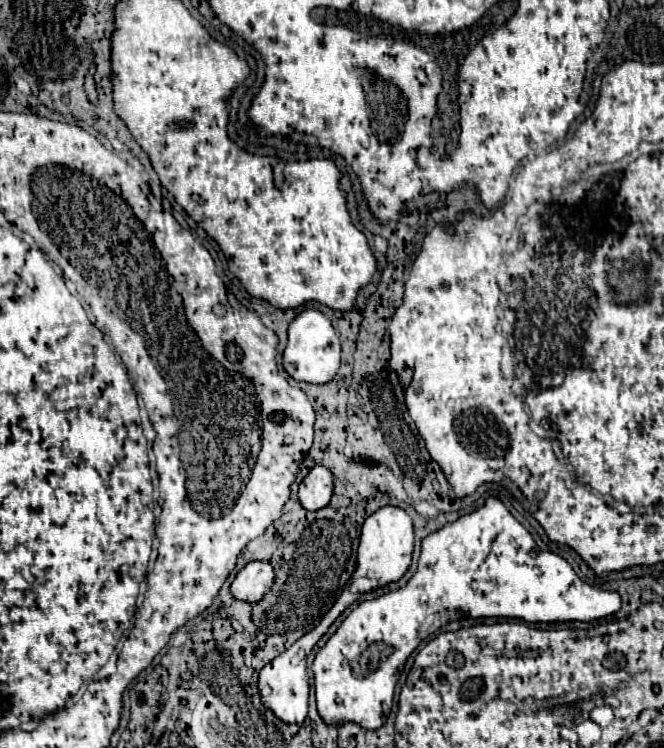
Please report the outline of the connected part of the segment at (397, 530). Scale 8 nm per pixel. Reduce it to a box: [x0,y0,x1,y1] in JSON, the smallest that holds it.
[355,506,413,586]

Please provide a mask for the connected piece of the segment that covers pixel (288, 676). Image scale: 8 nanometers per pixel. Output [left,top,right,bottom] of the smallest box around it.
[259,592,359,724]

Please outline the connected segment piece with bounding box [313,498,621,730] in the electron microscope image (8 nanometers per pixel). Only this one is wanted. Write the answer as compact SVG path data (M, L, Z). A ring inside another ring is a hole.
M489 498L486 500L485 506L467 514L467 516L461 516L457 522L453 524L445 524L441 530L433 532L431 536L427 536L421 544L421 558L419 558L419 568L417 572L413 574L413 578L399 590L395 592L387 592L371 602L361 602L345 620L343 624L337 628L337 632L327 640L327 644L315 654L315 662L313 662L313 676L315 676L315 694L317 694L317 710L321 714L321 718L327 722L327 724L341 724L341 722L355 722L359 724L361 728L365 730L377 730L381 724L383 724L383 718L389 714L391 710L391 702L393 702L393 692L395 692L395 684L401 676L401 670L407 662L407 658L411 656L411 652L419 646L421 640L425 640L427 636L431 636L433 632L437 632L441 626L445 626L453 616L455 612L463 612L471 618L519 618L519 620L525 620L525 622L531 622L531 624L537 624L537 622L545 622L545 624L553 624L553 622L593 622L593 620L599 620L599 618L607 618L611 614L617 614L619 608L621 608L621 596L617 592L603 592L599 588L591 588L589 584L585 584L583 580L579 580L579 576L573 572L573 568L561 558L561 556L552 553L550 551L540 551L535 558L531 556L531 550L533 550L535 542L531 538L531 534L513 518L513 514L505 508L505 504L497 498Z

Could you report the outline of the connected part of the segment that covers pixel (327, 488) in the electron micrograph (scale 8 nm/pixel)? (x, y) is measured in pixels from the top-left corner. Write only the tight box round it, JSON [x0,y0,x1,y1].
[299,466,333,510]

